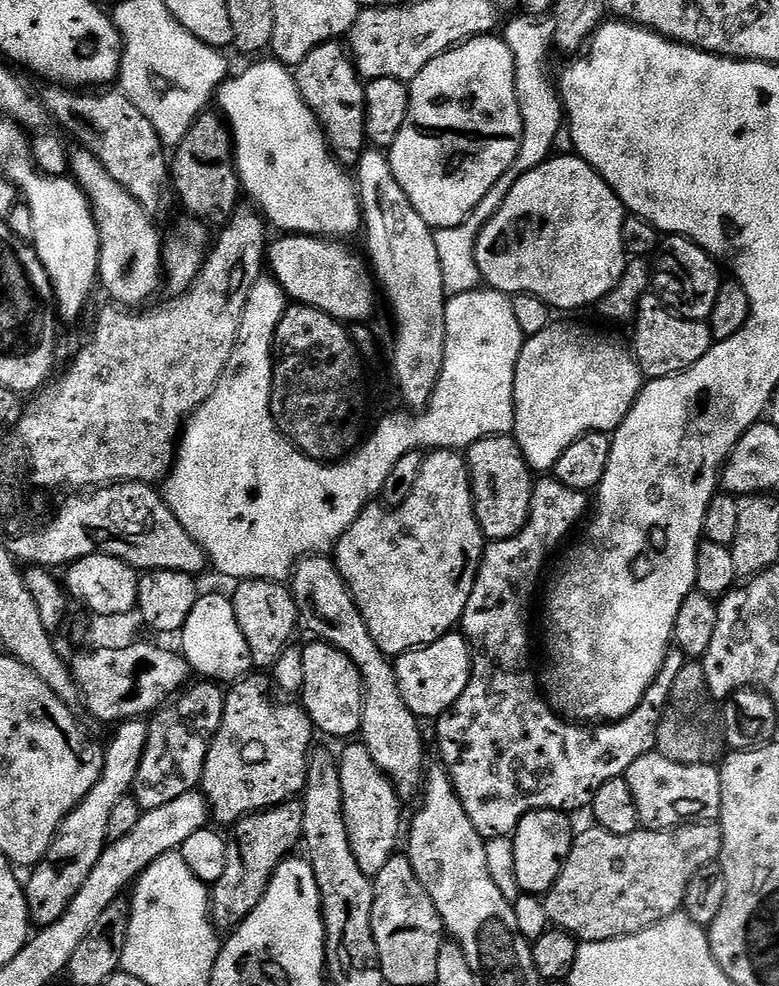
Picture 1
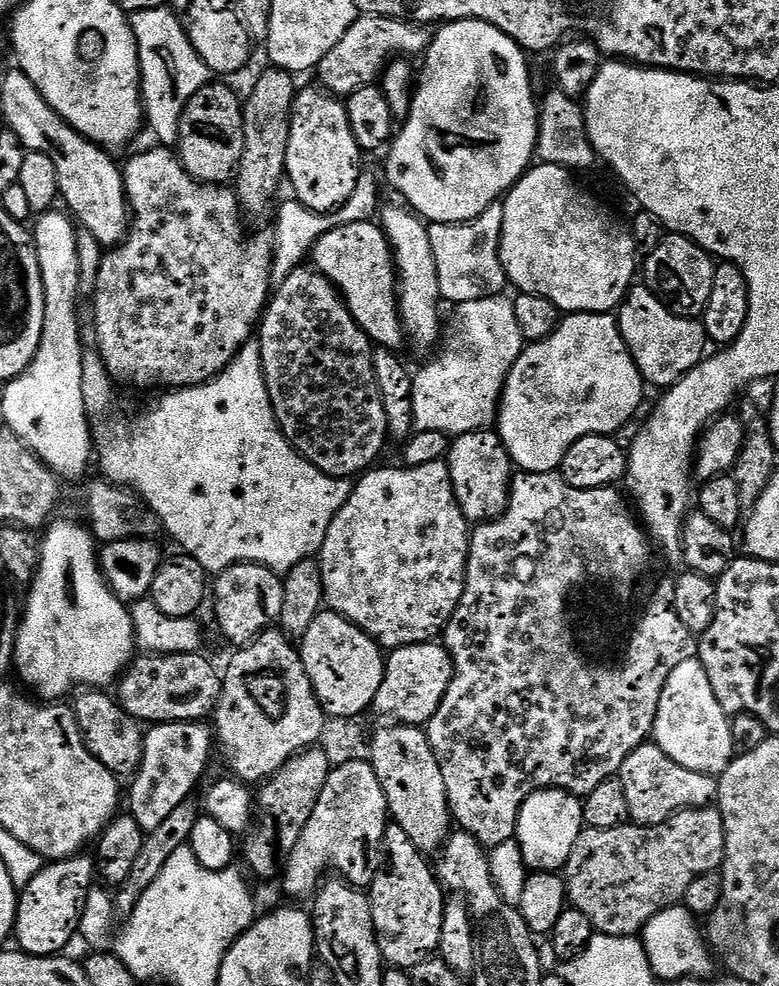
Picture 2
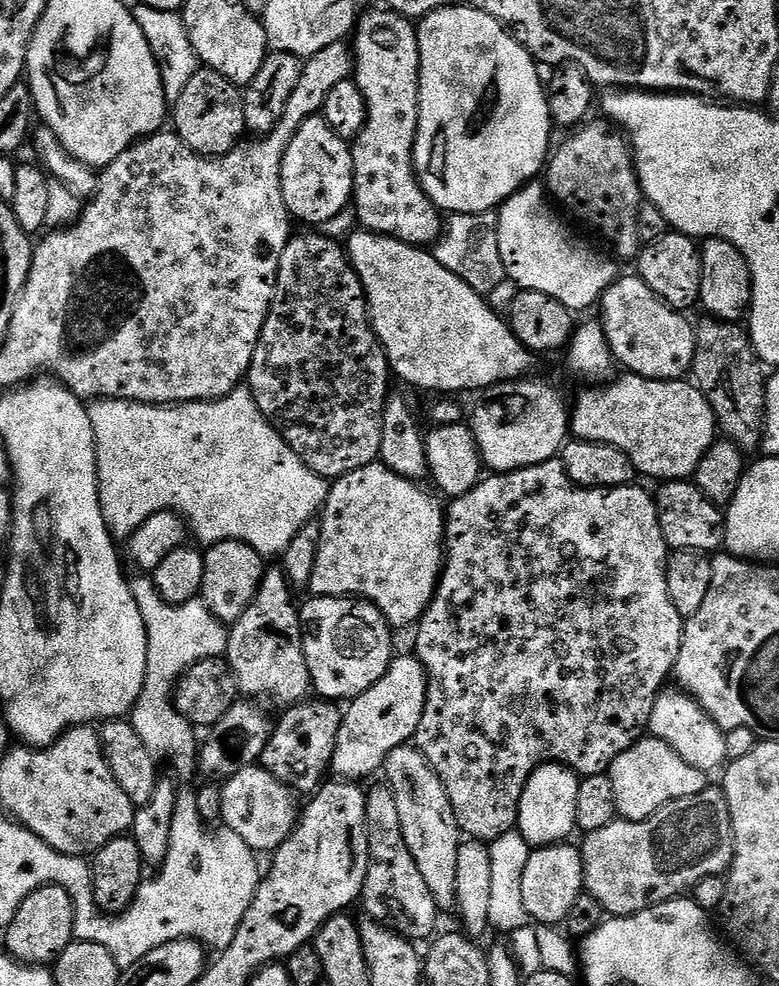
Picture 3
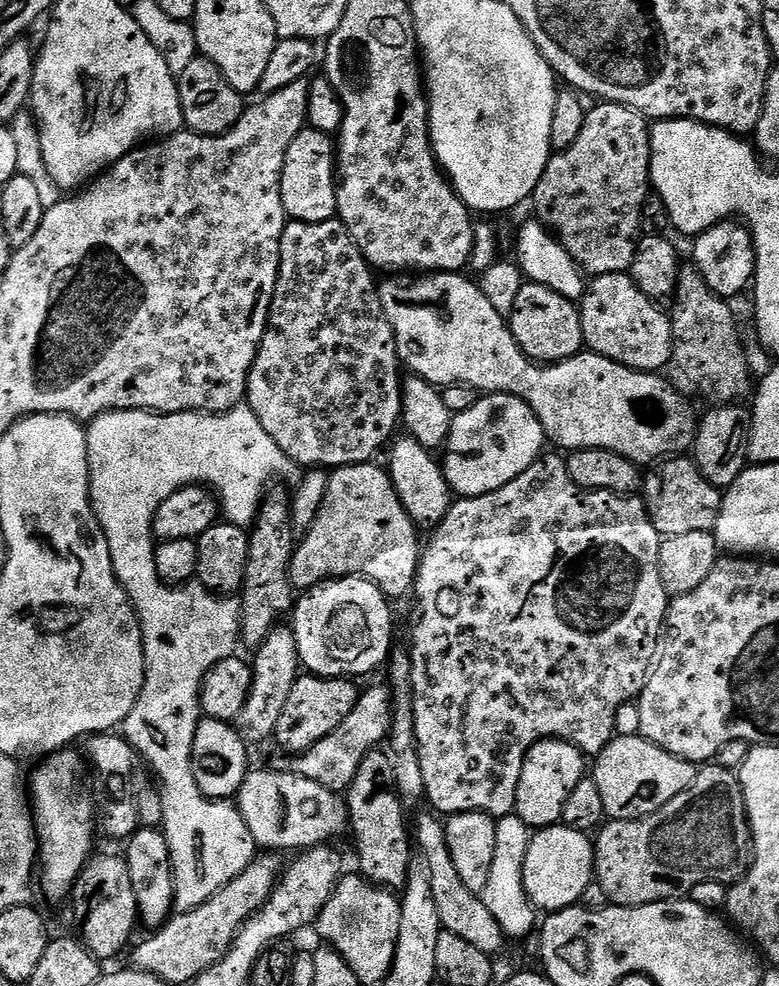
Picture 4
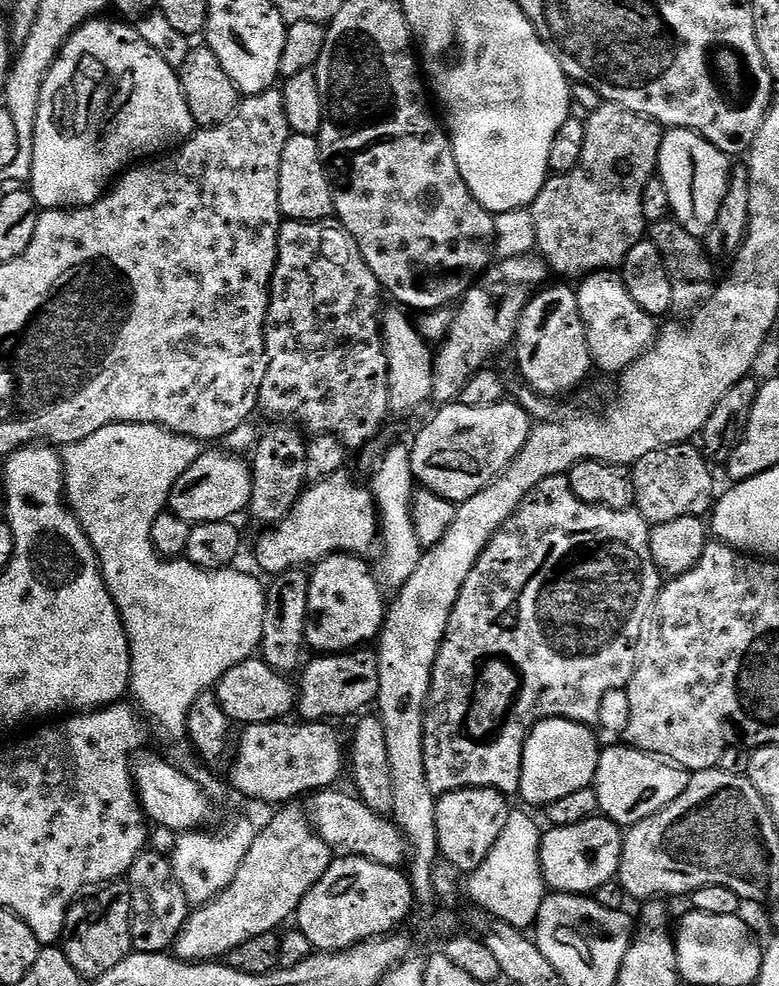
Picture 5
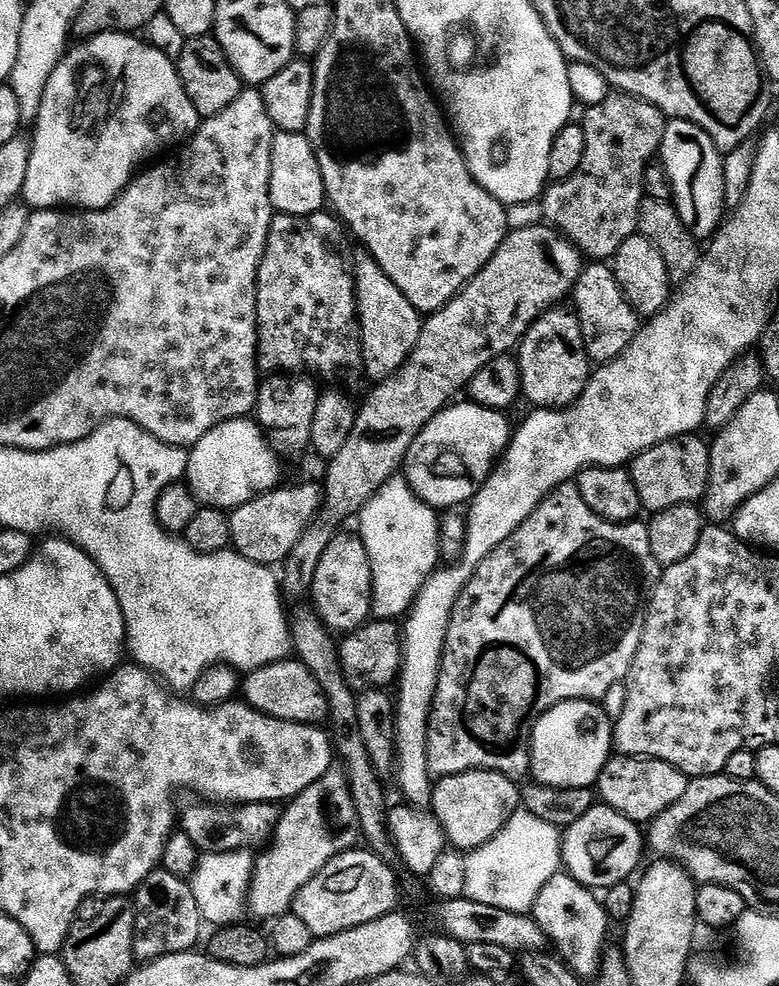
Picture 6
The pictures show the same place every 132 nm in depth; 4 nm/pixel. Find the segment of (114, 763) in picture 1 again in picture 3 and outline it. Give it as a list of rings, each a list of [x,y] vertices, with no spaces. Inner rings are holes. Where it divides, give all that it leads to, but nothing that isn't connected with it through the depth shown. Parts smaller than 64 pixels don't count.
[[[51,884],[45,888],[34,890],[22,906],[18,906],[18,914],[14,914],[14,922],[3,933],[7,955],[20,960],[23,964],[51,965],[60,957],[60,952],[73,943],[74,933],[78,927],[78,917],[74,914],[74,904],[70,902],[70,894],[58,886]]]

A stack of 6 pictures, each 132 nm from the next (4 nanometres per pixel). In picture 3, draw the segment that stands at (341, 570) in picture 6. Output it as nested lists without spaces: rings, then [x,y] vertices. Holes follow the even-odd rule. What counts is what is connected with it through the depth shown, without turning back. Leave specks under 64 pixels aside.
[[[312,596],[298,608],[304,631],[304,653],[317,697],[329,702],[351,702],[361,696],[394,659],[393,629],[373,604],[346,596]]]

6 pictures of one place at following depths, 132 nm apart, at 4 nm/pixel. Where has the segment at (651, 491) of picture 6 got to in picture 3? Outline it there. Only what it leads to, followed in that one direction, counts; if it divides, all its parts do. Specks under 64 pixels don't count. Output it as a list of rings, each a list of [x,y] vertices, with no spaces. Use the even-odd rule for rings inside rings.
[[[669,480],[659,485],[654,499],[662,538],[672,552],[716,554],[724,548],[725,513],[692,480]]]

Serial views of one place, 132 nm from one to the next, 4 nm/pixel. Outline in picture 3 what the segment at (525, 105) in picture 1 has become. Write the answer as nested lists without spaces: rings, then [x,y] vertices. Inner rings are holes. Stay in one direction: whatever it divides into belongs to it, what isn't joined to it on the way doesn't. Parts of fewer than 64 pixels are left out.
[[[495,211],[449,215],[443,225],[442,235],[434,245],[435,259],[442,262],[450,274],[458,274],[466,286],[481,294],[489,294],[506,280],[502,254],[498,250],[497,219]]]

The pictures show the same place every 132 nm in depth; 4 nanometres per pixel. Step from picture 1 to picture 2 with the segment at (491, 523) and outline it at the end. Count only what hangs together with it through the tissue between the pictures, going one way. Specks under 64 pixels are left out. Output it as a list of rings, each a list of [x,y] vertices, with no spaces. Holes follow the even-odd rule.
[[[485,430],[455,437],[449,443],[446,463],[454,498],[469,525],[475,526],[485,524],[487,520],[497,520],[508,508],[514,465],[508,456],[506,446],[500,440],[499,431]]]

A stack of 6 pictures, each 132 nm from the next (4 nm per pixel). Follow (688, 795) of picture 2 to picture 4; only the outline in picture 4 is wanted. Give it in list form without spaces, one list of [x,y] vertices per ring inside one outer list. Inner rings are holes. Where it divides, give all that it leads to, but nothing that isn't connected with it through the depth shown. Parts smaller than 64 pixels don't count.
[[[639,734],[617,735],[595,757],[594,764],[596,769],[591,769],[590,776],[598,782],[608,820],[641,820],[659,812],[666,802],[691,788],[698,771],[697,765],[654,746]]]

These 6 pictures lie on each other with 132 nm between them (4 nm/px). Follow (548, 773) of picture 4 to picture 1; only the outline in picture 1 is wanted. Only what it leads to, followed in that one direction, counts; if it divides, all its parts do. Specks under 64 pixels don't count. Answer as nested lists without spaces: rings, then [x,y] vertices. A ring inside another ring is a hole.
[[[534,810],[520,819],[516,831],[512,833],[512,873],[517,889],[529,896],[543,897],[554,886],[558,874],[572,849],[574,831],[573,817],[558,810]]]

